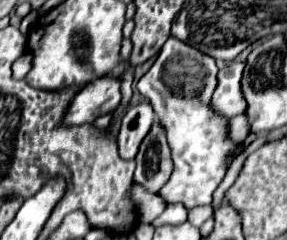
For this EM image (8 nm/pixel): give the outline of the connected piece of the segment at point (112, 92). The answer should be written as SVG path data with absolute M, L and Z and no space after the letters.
M98 79L76 93L72 103L68 105L62 125L76 127L92 123L96 117L112 113L118 107L120 99L120 79Z

